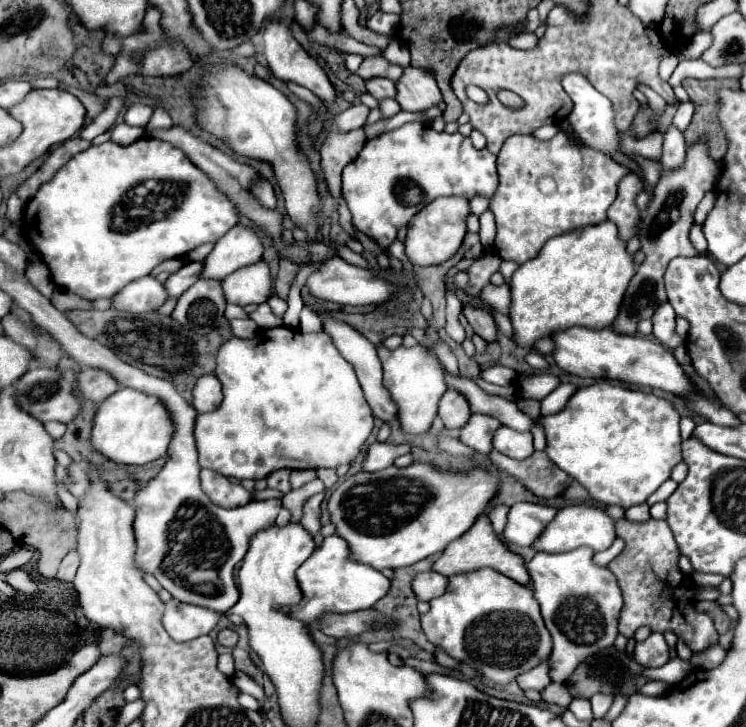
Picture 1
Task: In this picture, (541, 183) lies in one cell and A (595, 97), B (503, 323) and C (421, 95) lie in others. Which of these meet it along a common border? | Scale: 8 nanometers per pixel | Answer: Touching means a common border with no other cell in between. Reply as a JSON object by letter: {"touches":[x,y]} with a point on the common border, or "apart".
{"A":{"touches":[597,150]},"B":"apart","C":"apart"}

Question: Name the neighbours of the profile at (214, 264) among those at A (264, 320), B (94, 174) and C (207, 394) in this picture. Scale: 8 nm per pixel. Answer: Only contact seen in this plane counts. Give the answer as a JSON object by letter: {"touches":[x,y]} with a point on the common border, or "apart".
{"A":"apart","B":{"touches":[226,232]},"C":"apart"}

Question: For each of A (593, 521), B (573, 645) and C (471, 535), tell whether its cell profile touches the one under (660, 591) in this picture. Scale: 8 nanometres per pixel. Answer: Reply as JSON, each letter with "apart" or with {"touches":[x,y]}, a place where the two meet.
{"A":{"touches":[615,530]},"B":{"touches":[621,596]},"C":"apart"}

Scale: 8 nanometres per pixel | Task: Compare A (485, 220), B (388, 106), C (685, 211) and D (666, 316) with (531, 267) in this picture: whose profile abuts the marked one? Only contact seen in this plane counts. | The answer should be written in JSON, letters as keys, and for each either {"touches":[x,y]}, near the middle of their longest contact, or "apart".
{"A":"apart","B":"apart","C":{"touches":[623,297]},"D":"apart"}

